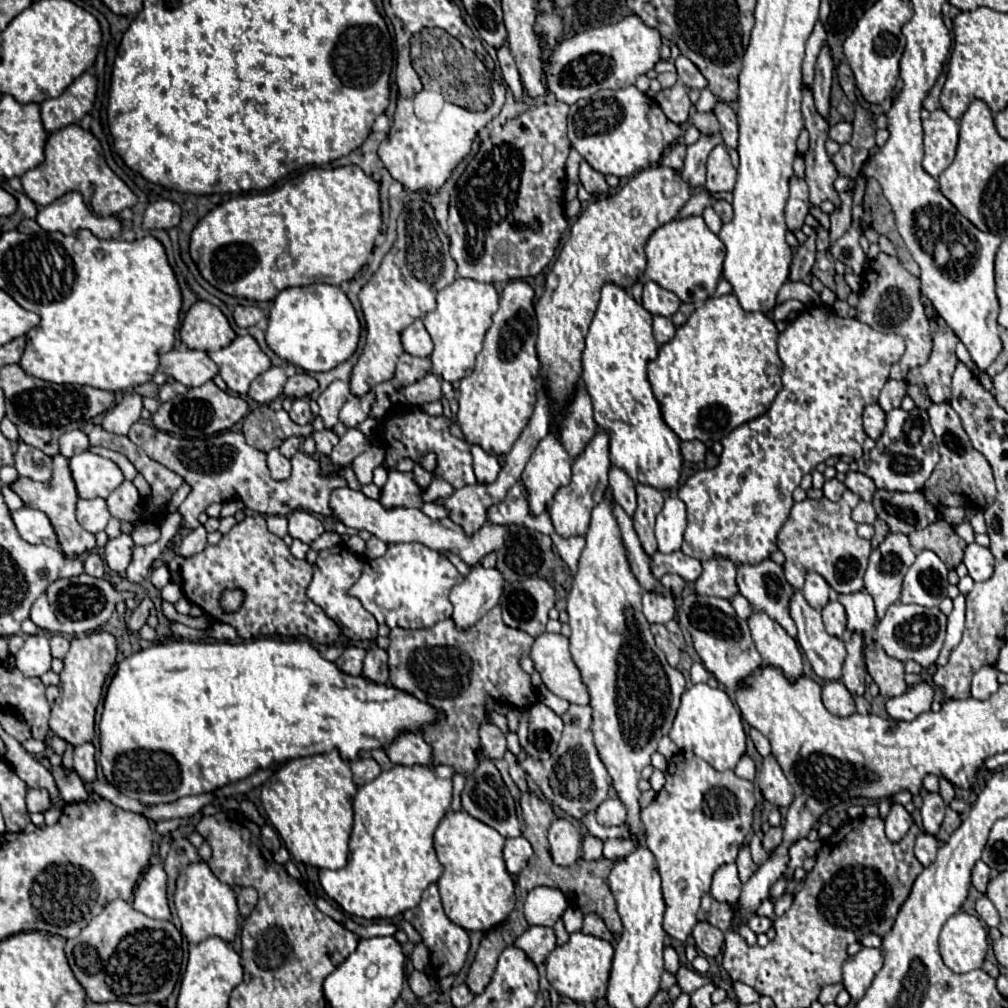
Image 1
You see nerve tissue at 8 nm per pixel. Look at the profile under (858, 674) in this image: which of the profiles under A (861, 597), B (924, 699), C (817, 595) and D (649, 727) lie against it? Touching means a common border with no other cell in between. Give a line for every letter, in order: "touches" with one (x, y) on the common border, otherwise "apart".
A: touches (859, 632)
B: apart
C: apart
D: apart

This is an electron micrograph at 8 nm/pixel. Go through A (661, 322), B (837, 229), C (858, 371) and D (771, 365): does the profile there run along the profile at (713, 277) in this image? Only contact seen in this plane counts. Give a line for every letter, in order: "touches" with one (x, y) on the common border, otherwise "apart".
A: apart
B: apart
C: apart
D: touches (704, 300)

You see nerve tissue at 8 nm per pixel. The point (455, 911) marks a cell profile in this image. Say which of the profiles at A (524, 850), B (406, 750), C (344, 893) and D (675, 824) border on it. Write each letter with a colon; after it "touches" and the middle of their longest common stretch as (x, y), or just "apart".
A: touches (505, 861)
B: apart
C: touches (435, 849)
D: apart

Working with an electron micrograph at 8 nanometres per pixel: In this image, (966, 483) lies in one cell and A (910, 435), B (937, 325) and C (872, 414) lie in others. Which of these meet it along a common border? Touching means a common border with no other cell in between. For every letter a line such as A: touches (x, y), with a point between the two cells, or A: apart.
A: touches (937, 446)
B: touches (940, 402)
C: apart

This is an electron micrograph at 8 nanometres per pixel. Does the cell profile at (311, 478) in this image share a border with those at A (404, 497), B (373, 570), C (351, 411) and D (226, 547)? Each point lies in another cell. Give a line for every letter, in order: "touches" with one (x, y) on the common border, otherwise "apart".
A: apart
B: apart
C: apart
D: touches (256, 512)

